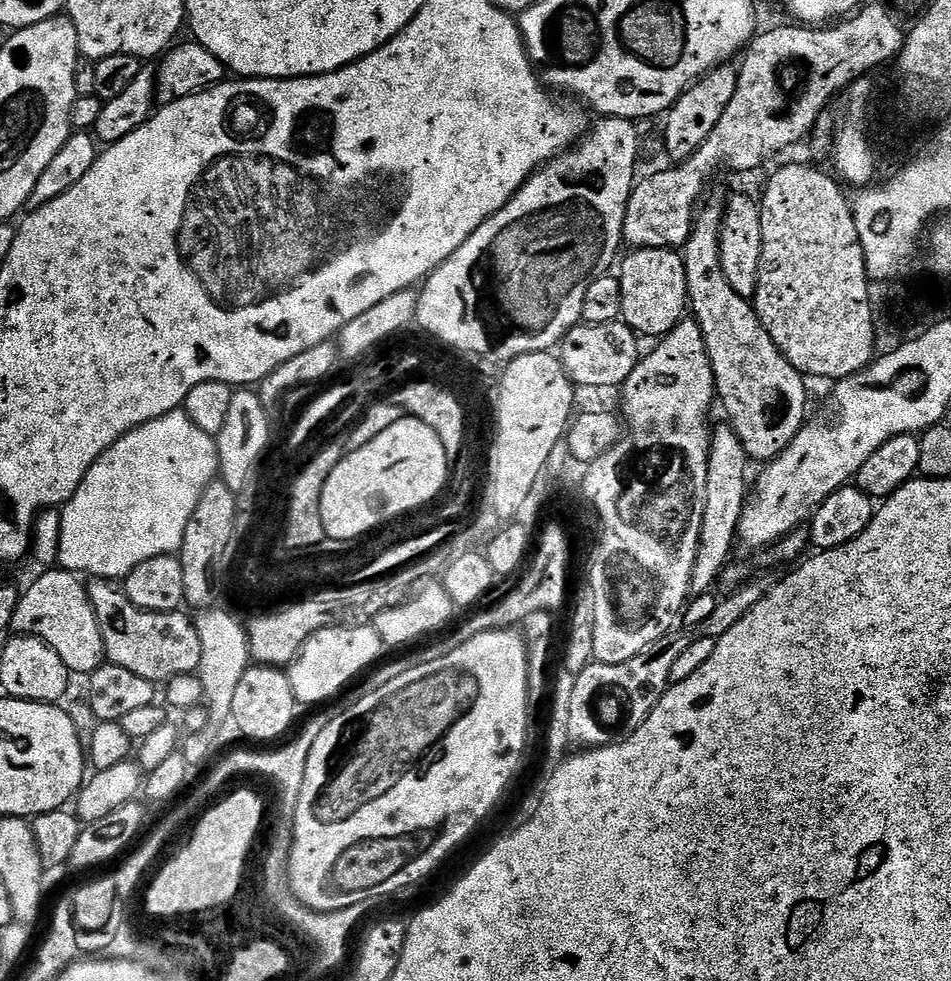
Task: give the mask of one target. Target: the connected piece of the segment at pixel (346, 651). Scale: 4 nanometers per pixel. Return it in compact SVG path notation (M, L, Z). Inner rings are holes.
M367 623L323 628L309 638L299 656L292 661L287 669L288 681L301 705L320 704L338 695L359 672L367 673L381 659L379 656L383 652L386 652L383 638Z

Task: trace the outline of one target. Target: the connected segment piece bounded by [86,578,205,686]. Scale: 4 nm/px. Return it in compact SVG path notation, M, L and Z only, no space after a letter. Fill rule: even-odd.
M92 578L87 581L86 587L102 630L107 663L123 666L157 686L167 685L168 681L179 676L191 676L199 669L205 654L193 617L188 617L187 611L142 610L130 602L119 583L111 580Z

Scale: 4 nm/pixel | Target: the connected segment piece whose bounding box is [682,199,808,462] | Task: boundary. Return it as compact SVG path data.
M712 200L708 205L701 207L699 211L695 213L695 224L693 226L692 233L689 236L689 240L682 247L682 255L684 257L684 269L686 270L686 282L688 283L688 298L690 301L690 312L691 315L698 322L698 326L702 330L704 335L704 341L706 342L706 350L710 354L710 366L714 370L714 378L716 379L716 395L718 397L719 403L724 403L724 412L729 416L732 421L730 421L730 427L732 431L738 434L738 438L742 442L742 446L746 450L746 454L753 461L760 460L759 462L767 462L776 459L787 450L790 446L790 442L794 442L794 438L798 435L801 428L804 427L806 423L806 415L804 416L804 411L808 408L808 388L804 383L806 383L806 377L804 373L799 372L792 363L786 359L786 357L781 354L778 350L778 346L770 338L770 334L766 334L766 330L762 326L762 322L758 318L756 309L754 307L753 301L751 299L734 294L734 290L730 286L730 282L726 282L726 274L722 270L720 265L720 227L724 221L724 209L726 207L725 201Z

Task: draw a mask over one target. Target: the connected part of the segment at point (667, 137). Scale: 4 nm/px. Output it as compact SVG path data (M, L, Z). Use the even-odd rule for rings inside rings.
M732 66L712 69L689 86L668 109L662 135L672 162L690 158L706 142L706 138L710 138L714 126L718 126L718 118L722 118L726 106L730 106L730 98L734 98L736 74L737 69Z

